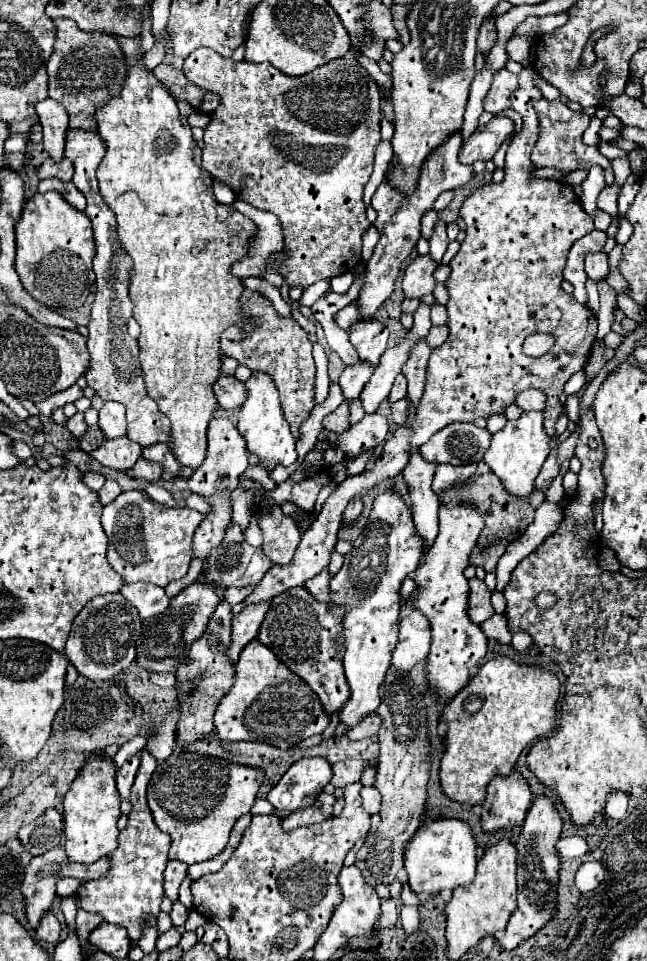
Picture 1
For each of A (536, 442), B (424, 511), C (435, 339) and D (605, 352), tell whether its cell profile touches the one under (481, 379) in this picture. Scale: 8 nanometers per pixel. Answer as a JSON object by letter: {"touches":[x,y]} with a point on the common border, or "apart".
{"A":{"touches":[543,425]},"B":{"touches":[408,459]},"C":{"touches":[446,337]},"D":{"touches":[589,353]}}

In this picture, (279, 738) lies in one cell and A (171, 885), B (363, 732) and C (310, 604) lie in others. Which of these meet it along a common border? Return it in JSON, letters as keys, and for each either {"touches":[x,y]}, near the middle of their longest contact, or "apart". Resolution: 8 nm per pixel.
{"A":"apart","B":"apart","C":{"touches":[294,673]}}

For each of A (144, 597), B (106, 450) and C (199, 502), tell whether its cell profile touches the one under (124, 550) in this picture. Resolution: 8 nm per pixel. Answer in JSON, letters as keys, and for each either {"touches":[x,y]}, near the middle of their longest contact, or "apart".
{"A":{"touches":[146,582]},"B":"apart","C":{"touches":[196,510]}}

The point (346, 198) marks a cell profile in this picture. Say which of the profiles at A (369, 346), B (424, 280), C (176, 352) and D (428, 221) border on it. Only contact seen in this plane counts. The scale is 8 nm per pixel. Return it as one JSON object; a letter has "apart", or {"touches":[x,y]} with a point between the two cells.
{"A":"apart","B":"apart","C":{"touches":[204,167]},"D":"apart"}

